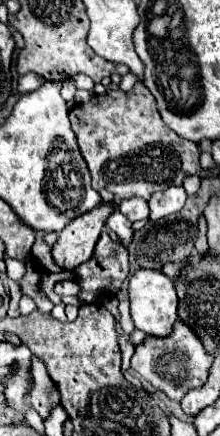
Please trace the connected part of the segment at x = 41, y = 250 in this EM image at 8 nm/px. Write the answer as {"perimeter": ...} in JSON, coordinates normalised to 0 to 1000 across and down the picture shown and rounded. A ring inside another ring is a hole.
{"perimeter":[[[168,534],[168,548],[159,548],[150,571],[141,571],[141,585],[150,585],[159,603],[168,603],[195,622],[214,622],[214,626],[277,626],[268,608],[259,608],[259,603],[241,599],[241,589],[232,589],[232,567],[195,553],[195,539],[205,539],[205,534]]]}

